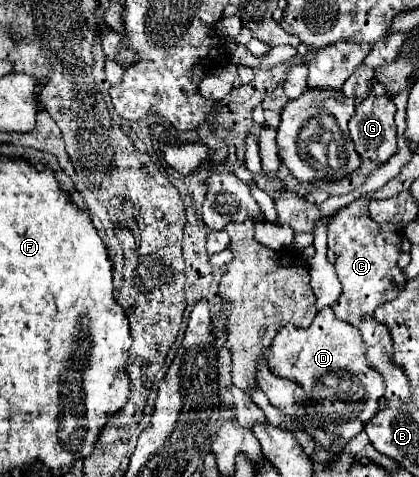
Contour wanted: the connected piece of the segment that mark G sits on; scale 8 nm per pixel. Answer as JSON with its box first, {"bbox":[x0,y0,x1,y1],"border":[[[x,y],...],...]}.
{"bbox":[349,96,397,164],"border":[[[369,96],[349,120],[351,140],[363,160],[385,164],[397,152],[395,104],[389,96]]]}

